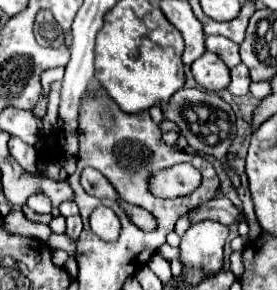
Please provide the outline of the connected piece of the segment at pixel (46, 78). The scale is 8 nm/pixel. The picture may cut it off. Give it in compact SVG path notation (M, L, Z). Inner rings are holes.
M57 67L48 69L41 74L41 84L45 94L48 94L50 92L50 85L52 82L63 79L64 72L64 67Z

